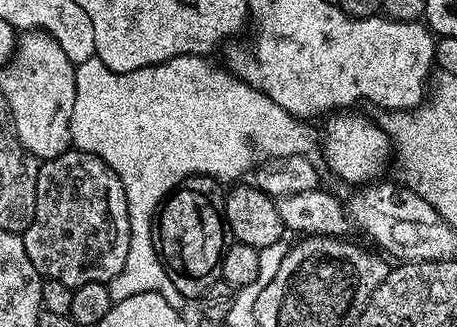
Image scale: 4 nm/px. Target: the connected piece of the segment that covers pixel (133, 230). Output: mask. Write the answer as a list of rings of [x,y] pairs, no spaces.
[[[182,54],[156,66],[146,66],[140,70],[125,72],[124,74],[113,72],[102,60],[96,57],[75,66],[75,99],[73,100],[73,116],[71,117],[71,146],[77,150],[95,154],[101,160],[105,160],[105,164],[109,164],[109,168],[113,168],[113,172],[117,172],[121,184],[125,188],[125,200],[129,204],[129,232],[131,233],[129,236],[129,256],[125,256],[125,268],[121,272],[117,272],[117,276],[109,283],[109,296],[112,303],[129,300],[129,296],[137,296],[141,292],[157,292],[157,296],[162,296],[168,304],[173,304],[175,310],[182,311],[184,309],[184,296],[181,292],[177,292],[173,280],[169,280],[169,272],[164,268],[163,259],[159,256],[159,247],[155,244],[155,216],[159,212],[159,205],[179,183],[193,174],[206,174],[208,178],[216,180],[224,180],[223,178],[242,179],[239,177],[247,173],[247,175],[250,175],[256,165],[256,163],[254,164],[255,150],[259,154],[264,154],[264,159],[267,160],[278,160],[289,156],[297,156],[298,154],[311,156],[314,155],[314,150],[317,150],[317,138],[311,135],[311,130],[307,127],[310,125],[304,124],[288,110],[281,108],[273,100],[269,100],[269,96],[265,96],[260,90],[253,89],[243,79],[236,78],[234,74],[226,69],[220,68],[218,70],[217,67],[210,66],[207,62],[210,61],[206,57],[197,54]]]

